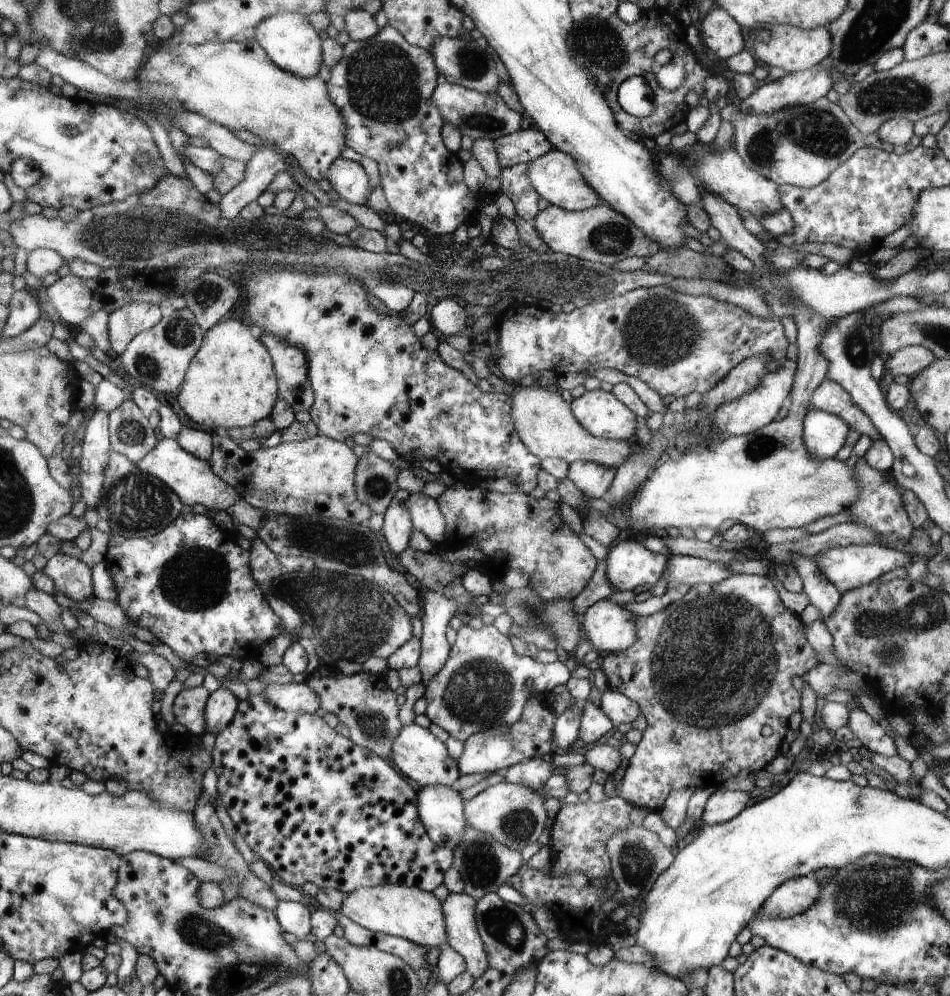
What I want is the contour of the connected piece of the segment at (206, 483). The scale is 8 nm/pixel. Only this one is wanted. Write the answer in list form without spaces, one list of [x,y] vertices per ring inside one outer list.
[[[163,437],[154,448],[148,451],[144,458],[134,464],[138,465],[138,468],[144,473],[148,473],[168,485],[180,497],[184,505],[188,504],[193,507],[196,504],[202,504],[207,512],[211,510],[228,512],[232,506],[242,500],[240,492],[225,483],[211,469],[210,462],[185,451],[174,439]]]

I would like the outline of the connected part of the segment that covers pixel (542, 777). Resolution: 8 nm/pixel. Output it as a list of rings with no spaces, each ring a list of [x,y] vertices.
[[[542,758],[530,759],[528,762],[519,762],[504,770],[502,775],[509,783],[527,786],[530,790],[541,789],[553,775],[554,767],[549,760]]]

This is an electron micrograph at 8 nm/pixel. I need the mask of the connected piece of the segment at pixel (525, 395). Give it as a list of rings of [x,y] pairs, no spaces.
[[[515,384],[513,389],[511,414],[515,419],[516,430],[523,442],[540,458],[552,457],[567,463],[592,461],[617,472],[619,466],[635,454],[632,442],[596,437],[586,430],[574,412],[570,412],[570,404],[564,402],[558,392],[552,392],[552,387],[540,387],[538,384],[524,387]]]

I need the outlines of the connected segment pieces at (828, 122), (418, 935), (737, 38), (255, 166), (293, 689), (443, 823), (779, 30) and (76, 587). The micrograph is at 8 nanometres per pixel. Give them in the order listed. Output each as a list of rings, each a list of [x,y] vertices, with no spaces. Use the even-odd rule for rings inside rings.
[[[827,97],[810,105],[789,107],[773,115],[745,115],[738,105],[727,104],[720,110],[720,115],[733,126],[732,148],[739,153],[744,164],[779,186],[796,185],[807,189],[818,186],[862,147],[880,146],[876,133],[861,134],[859,127],[850,122],[846,111],[838,103],[832,104]]]
[[[383,884],[371,887],[360,887],[345,895],[340,912],[359,923],[373,933],[387,934],[393,937],[408,939],[418,946],[445,948],[448,942],[448,926],[442,902],[433,892],[422,890],[420,887]]]
[[[716,8],[702,20],[701,37],[703,45],[718,60],[727,60],[744,50],[744,38],[739,21],[724,9]]]
[[[262,146],[247,162],[244,178],[227,193],[223,193],[219,203],[223,217],[235,219],[239,212],[257,200],[266,191],[278,172],[287,171],[286,156],[270,146]]]
[[[304,681],[303,683],[271,683],[262,692],[264,698],[285,711],[300,714],[314,714],[321,707],[317,692]]]
[[[430,785],[420,789],[417,799],[419,819],[427,833],[436,843],[453,850],[468,823],[460,793],[446,785]]]
[[[771,25],[769,30],[771,36],[768,43],[761,44],[756,39],[757,32],[760,31],[758,29],[752,31],[753,36],[750,41],[750,50],[752,50],[756,60],[767,68],[780,66],[788,73],[800,72],[822,62],[831,53],[831,34],[825,26],[806,30],[792,25]]]
[[[60,552],[52,555],[42,570],[54,582],[55,590],[70,600],[82,602],[92,599],[90,568],[84,561]]]

